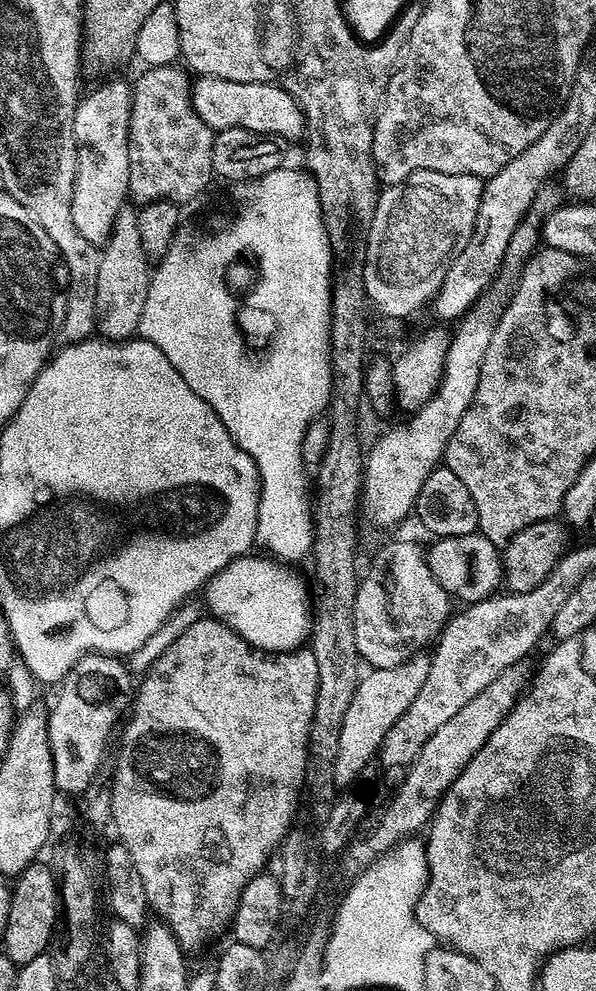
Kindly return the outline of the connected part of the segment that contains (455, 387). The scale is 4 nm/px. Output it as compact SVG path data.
M533 215L524 216L522 222L515 227L514 233L510 236L509 245L506 246L504 255L503 275L493 280L489 285L488 291L484 292L475 303L472 304L470 311L462 316L455 325L451 336L446 354L446 362L443 364L443 377L439 382L439 390L431 396L424 407L413 413L406 427L400 426L392 428L384 433L371 448L369 454L367 451L364 465L364 474L362 477L362 512L369 516L374 523L380 528L392 528L395 524L400 524L409 515L413 515L416 507L416 500L419 498L419 492L427 478L438 467L439 462L443 459L445 446L448 445L450 438L457 429L458 422L464 417L466 410L471 406L474 394L477 393L478 378L481 377L482 361L485 358L487 347L490 346L490 339L496 332L497 322L506 305L512 284L505 279L506 276L515 277L523 271L533 253L537 251L541 243L541 221L534 220Z

